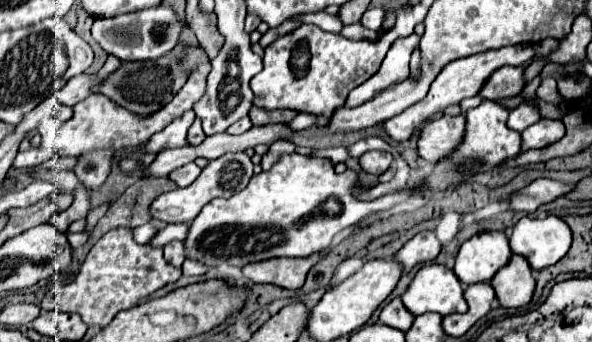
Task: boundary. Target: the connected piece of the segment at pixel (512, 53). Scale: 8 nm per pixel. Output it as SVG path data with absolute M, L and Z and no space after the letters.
M517 44L517 46L507 46L507 48L501 48L501 50L487 50L485 54L473 54L469 58L457 58L457 62L449 62L449 66L445 66L445 70L441 70L441 74L437 74L437 78L433 80L433 86L429 88L427 96L421 100L421 102L415 102L413 106L409 106L407 110L403 110L401 114L381 122L381 126L385 128L385 132L397 140L397 142L407 142L413 132L417 130L417 126L421 126L423 122L427 122L429 118L433 118L435 114L443 112L447 106L451 104L459 104L463 98L469 98L469 96L475 96L483 82L491 76L493 70L505 66L505 64L511 64L511 66L521 66L529 60L533 60L533 48L531 46L525 46L525 44Z

